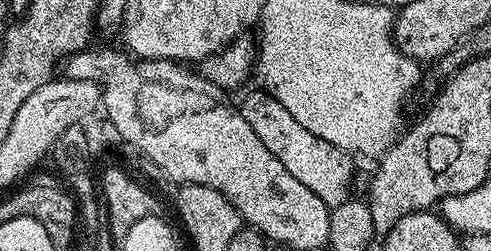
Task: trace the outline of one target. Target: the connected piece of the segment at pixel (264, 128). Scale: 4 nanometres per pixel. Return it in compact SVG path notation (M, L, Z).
M255 89L240 103L239 111L252 125L268 151L284 165L284 169L292 173L292 177L296 177L296 181L301 181L307 189L312 189L312 193L316 193L316 197L320 197L324 205L332 208L351 198L350 186L354 183L355 160L349 152L328 144L314 133L309 133L280 101L276 101L264 90Z

